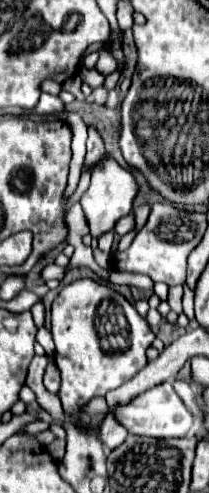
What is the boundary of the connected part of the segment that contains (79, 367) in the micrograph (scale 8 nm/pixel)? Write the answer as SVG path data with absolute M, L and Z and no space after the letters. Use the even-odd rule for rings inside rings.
M78 278L72 284L64 286L52 304L50 322L52 338L56 344L54 360L62 374L62 386L58 396L62 400L64 410L68 412L76 412L94 396L104 396L108 390L122 386L126 380L130 380L130 376L138 374L146 366L146 348L154 340L150 326L120 292L108 288L102 282L96 282L92 278ZM102 300L112 300L114 304L118 304L118 320L124 320L122 340L126 340L126 348L118 348L116 352L102 350L100 336L94 326L96 308Z

